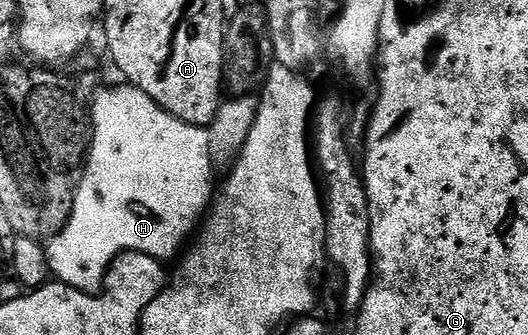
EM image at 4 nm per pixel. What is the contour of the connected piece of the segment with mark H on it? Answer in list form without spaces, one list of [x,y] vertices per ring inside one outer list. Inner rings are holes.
[[[133,85],[103,93],[97,101],[96,119],[97,143],[89,178],[77,189],[68,223],[48,242],[46,250],[52,276],[60,284],[90,295],[104,288],[105,275],[120,253],[147,254],[160,261],[176,258],[182,252],[181,245],[188,239],[189,232],[198,228],[215,197],[215,168],[208,154],[208,135],[204,128],[172,117]]]

